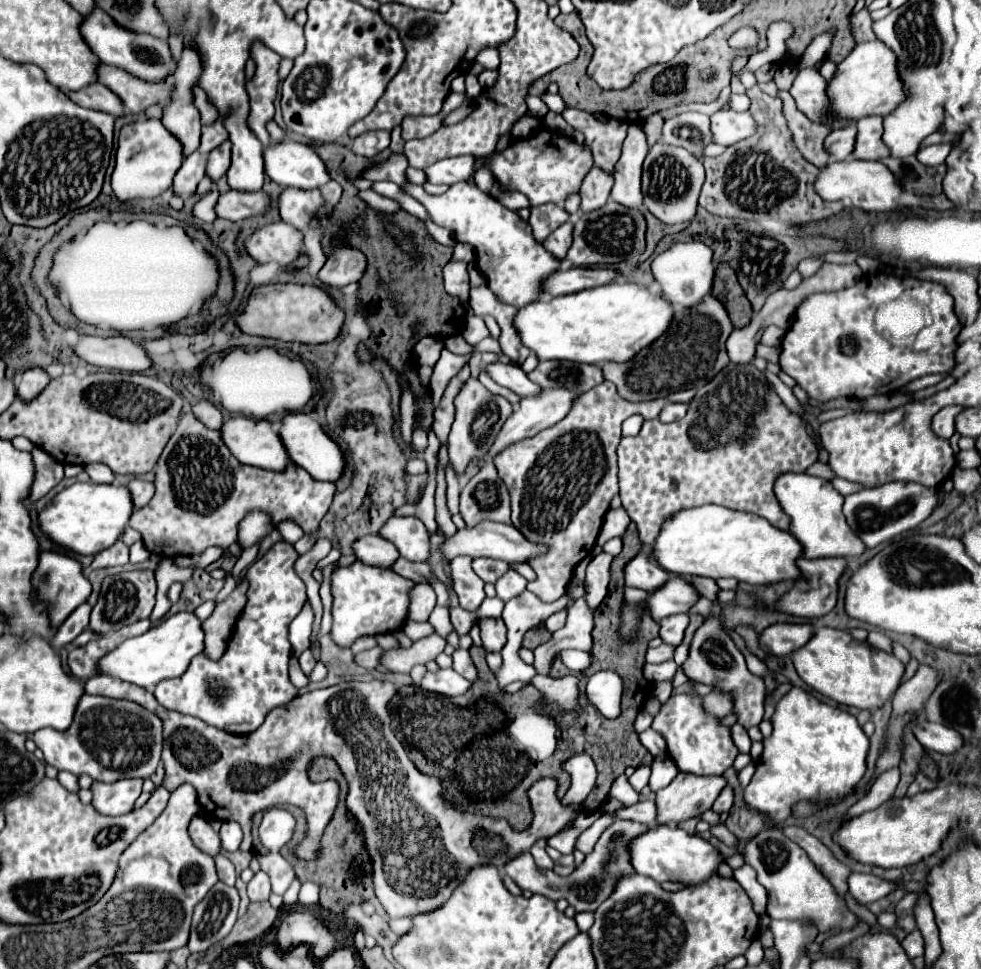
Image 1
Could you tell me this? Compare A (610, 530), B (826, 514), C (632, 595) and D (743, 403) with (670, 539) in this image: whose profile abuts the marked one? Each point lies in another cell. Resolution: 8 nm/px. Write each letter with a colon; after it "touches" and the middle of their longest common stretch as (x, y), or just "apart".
A: apart
B: touches (796, 541)
C: apart
D: touches (724, 507)

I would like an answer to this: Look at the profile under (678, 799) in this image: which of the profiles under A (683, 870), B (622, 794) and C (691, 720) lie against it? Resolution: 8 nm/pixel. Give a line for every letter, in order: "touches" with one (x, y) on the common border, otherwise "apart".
A: touches (666, 824)
B: apart
C: touches (699, 775)

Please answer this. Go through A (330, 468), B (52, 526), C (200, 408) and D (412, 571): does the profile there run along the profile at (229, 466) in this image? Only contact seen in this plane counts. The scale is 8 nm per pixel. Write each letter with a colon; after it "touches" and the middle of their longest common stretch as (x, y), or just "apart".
A: touches (310, 473)
B: touches (129, 519)
C: touches (200, 420)
D: apart

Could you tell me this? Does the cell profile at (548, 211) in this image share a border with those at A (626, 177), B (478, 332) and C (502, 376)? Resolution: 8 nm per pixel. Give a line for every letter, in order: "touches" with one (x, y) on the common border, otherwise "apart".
A: apart
B: apart
C: apart

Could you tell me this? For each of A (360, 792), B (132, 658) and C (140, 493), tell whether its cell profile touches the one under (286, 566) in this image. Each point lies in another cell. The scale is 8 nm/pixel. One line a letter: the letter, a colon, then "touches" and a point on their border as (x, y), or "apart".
A: touches (213, 725)
B: touches (178, 676)
C: apart

